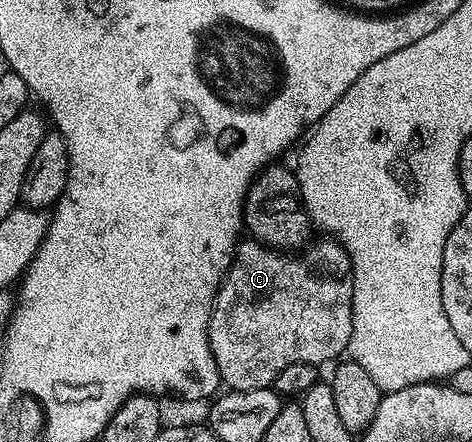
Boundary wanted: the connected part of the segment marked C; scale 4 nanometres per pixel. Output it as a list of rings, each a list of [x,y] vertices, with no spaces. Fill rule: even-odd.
[[[253,239],[239,240],[238,248],[234,254],[234,261],[230,264],[230,270],[226,273],[226,278],[218,286],[218,293],[214,297],[214,306],[210,316],[210,346],[212,355],[216,359],[218,374],[223,382],[230,389],[239,389],[240,391],[252,391],[253,389],[268,389],[273,386],[276,375],[284,371],[291,363],[308,363],[319,367],[325,366],[325,361],[334,363],[339,360],[349,350],[350,340],[352,339],[352,267],[344,247],[339,245],[333,239],[322,239],[326,241],[315,240],[307,244],[305,248],[298,252],[283,251],[280,249],[270,249],[262,245],[259,241]]]

